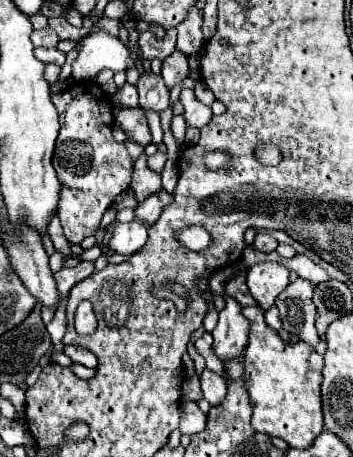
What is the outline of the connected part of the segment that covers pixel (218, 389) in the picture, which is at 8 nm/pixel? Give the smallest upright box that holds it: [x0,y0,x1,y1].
[201,368,227,406]

